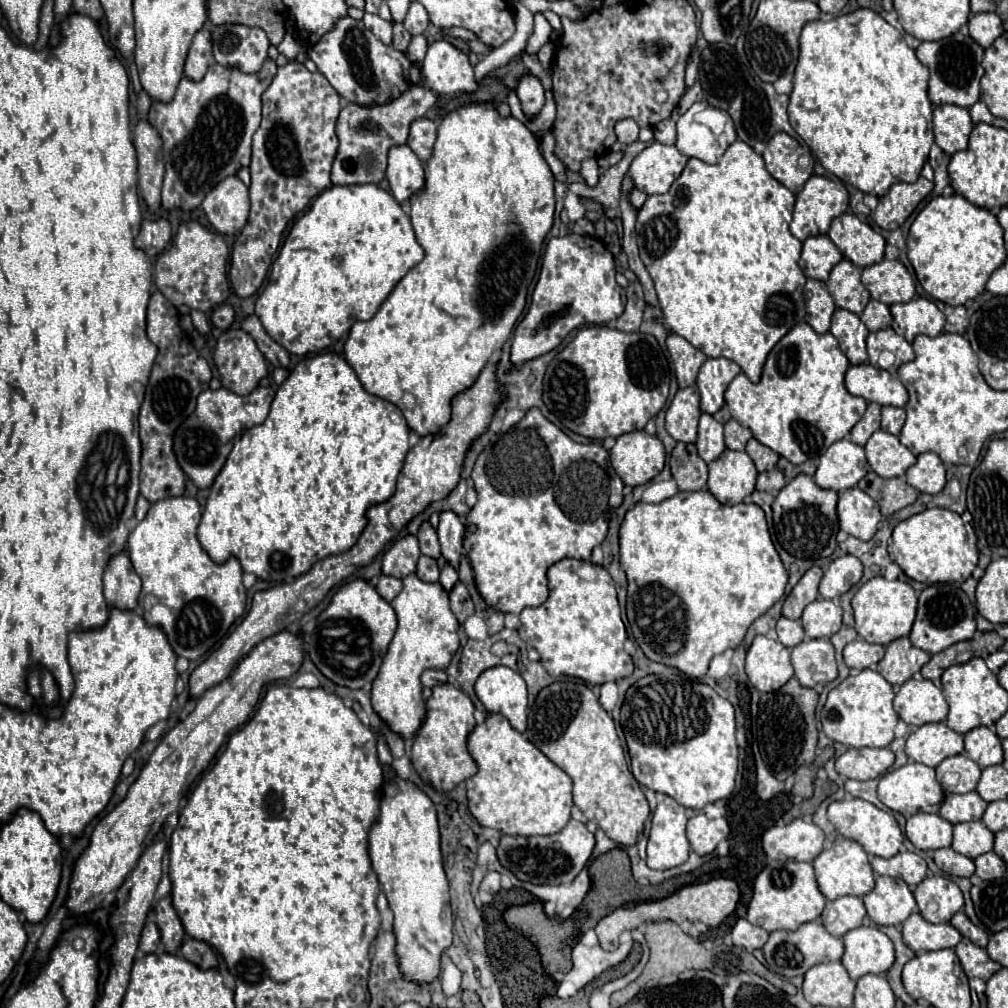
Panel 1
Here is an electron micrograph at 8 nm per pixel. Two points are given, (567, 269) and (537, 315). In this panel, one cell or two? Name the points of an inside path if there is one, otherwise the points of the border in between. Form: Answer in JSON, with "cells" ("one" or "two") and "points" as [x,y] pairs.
{"cells":"one","points":[[564,283]]}

